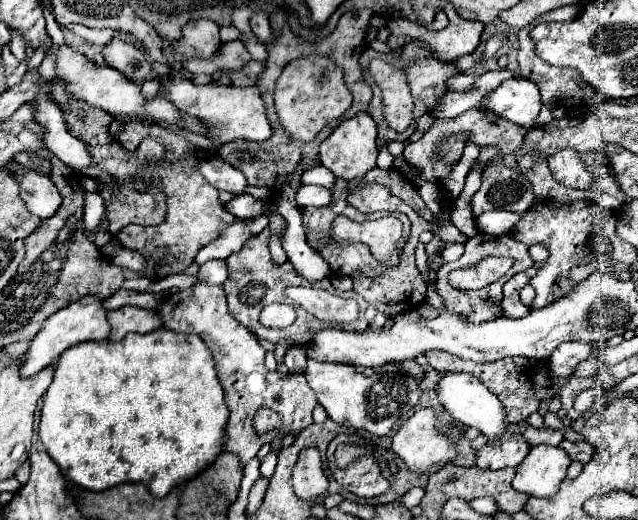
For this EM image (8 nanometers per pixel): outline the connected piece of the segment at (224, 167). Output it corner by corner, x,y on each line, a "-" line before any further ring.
218,156
208,158
208,162
202,162
200,172
216,190
226,190
234,196
246,192
246,186
248,186
246,176
238,168
234,168
230,162

